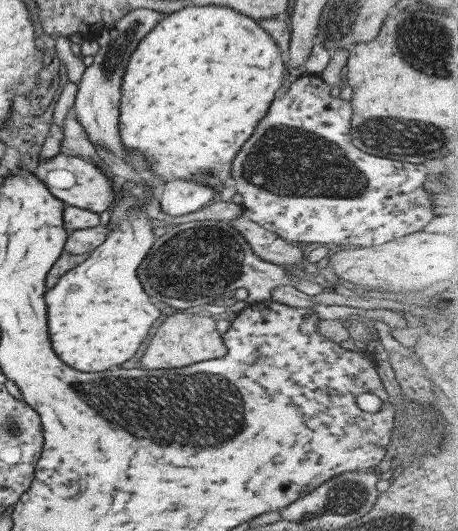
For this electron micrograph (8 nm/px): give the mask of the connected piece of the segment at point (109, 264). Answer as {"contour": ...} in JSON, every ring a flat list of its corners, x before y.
{"contour":[[99,167,102,174,113,181,110,185,114,193,111,205,111,217,109,217,109,231,105,241,93,252,88,254,87,259,67,271,51,290,44,293,43,299,46,305,47,333,51,350,59,357,67,367,79,372,95,373,105,371,111,365,119,365,135,355,141,345,141,341,147,337,149,327,159,319,159,309,153,307,149,297,143,293,141,283,137,280,137,266,146,257,147,251,155,241,152,234,152,225,144,211,139,211,139,204,132,192,121,192,123,180,115,177,109,169]]}

